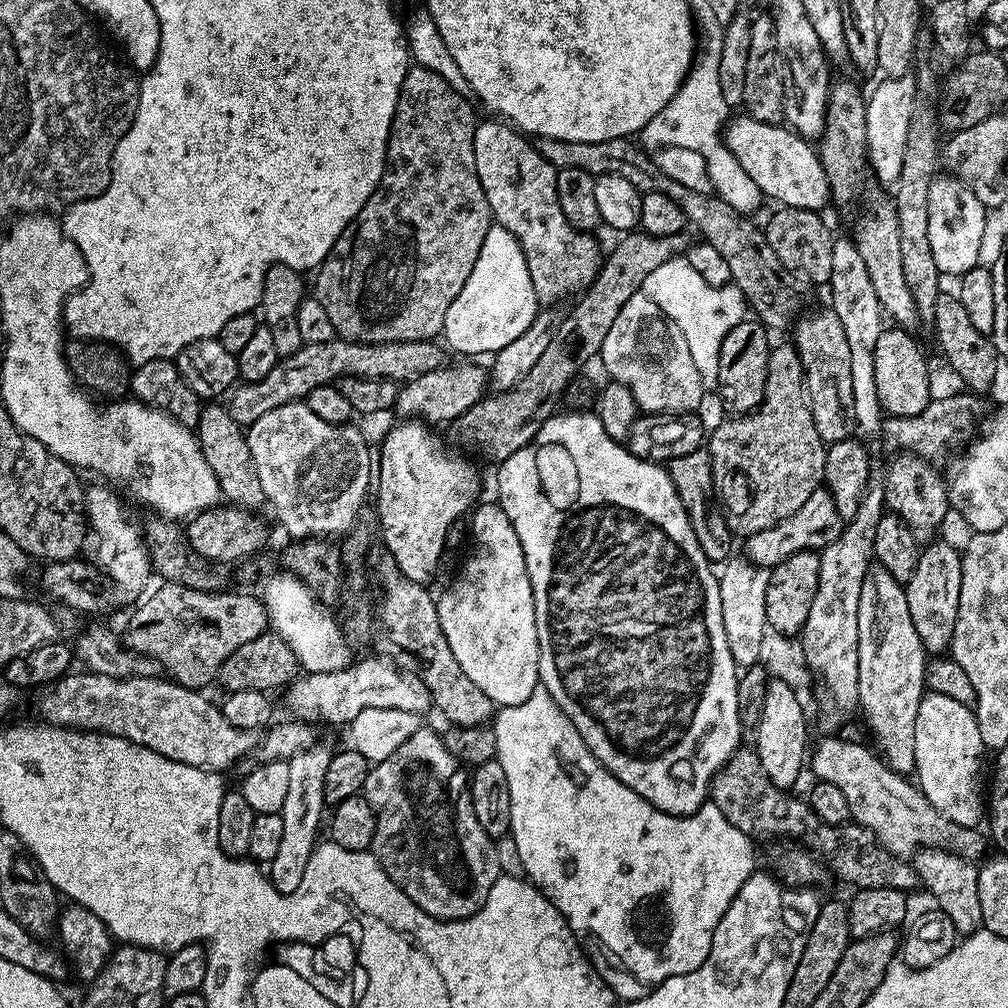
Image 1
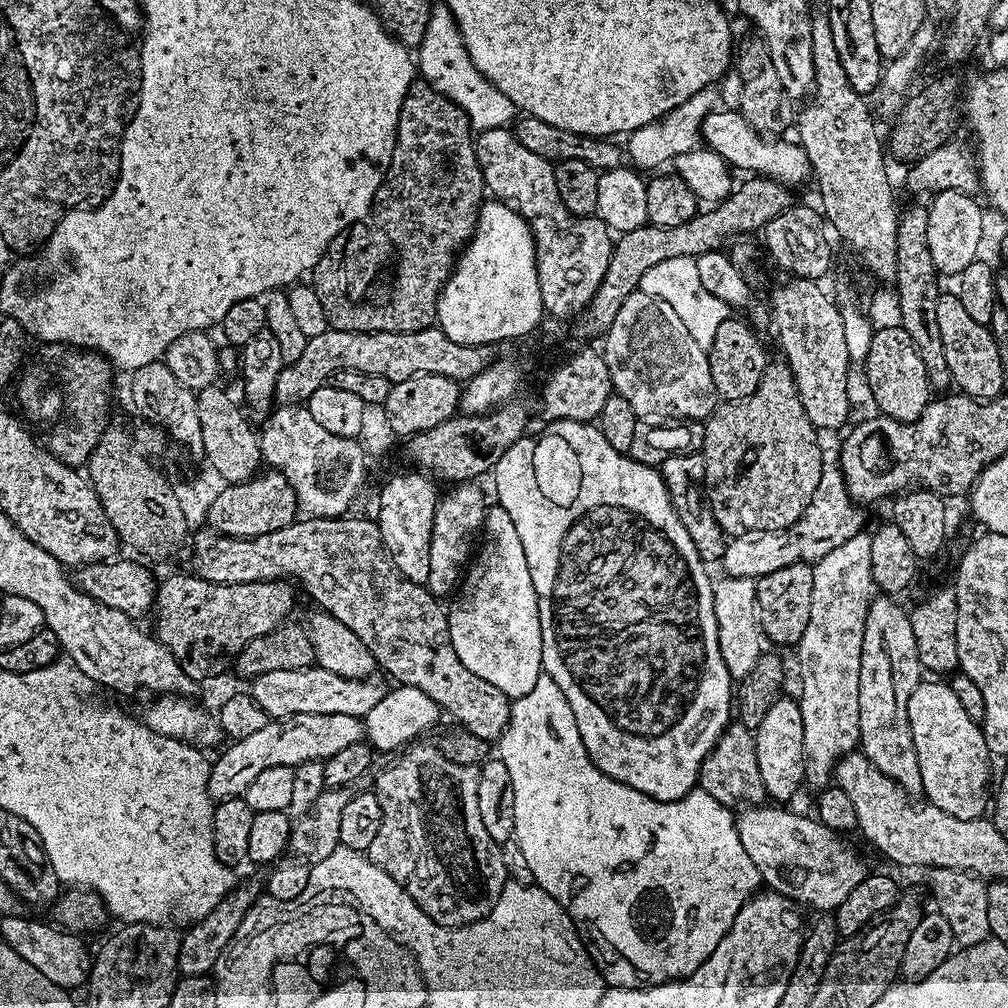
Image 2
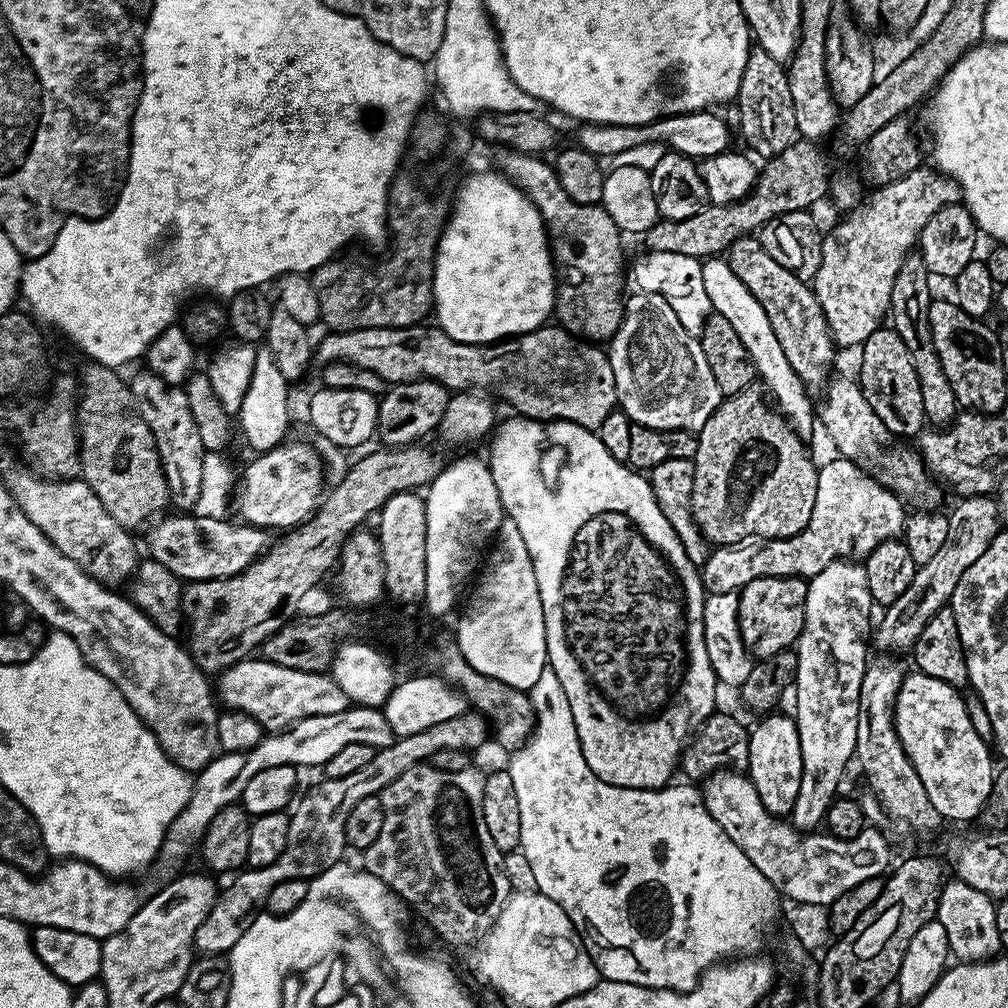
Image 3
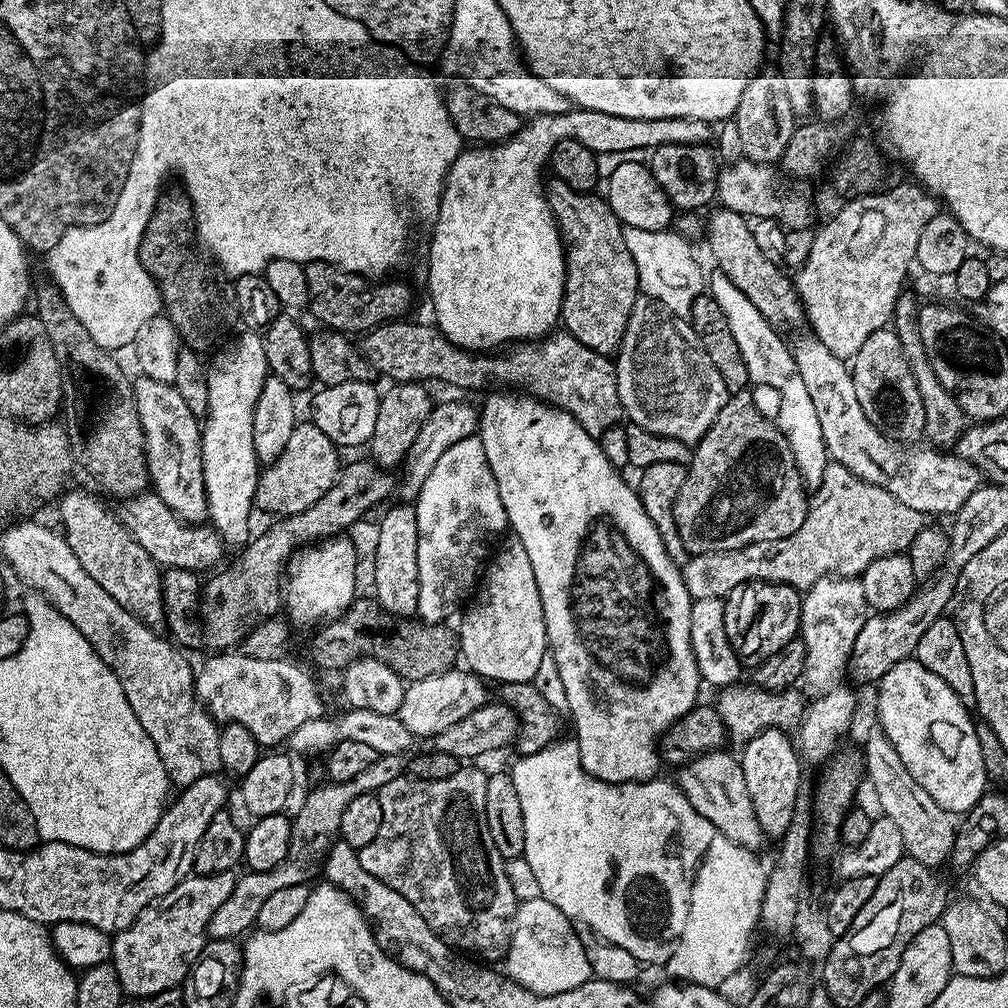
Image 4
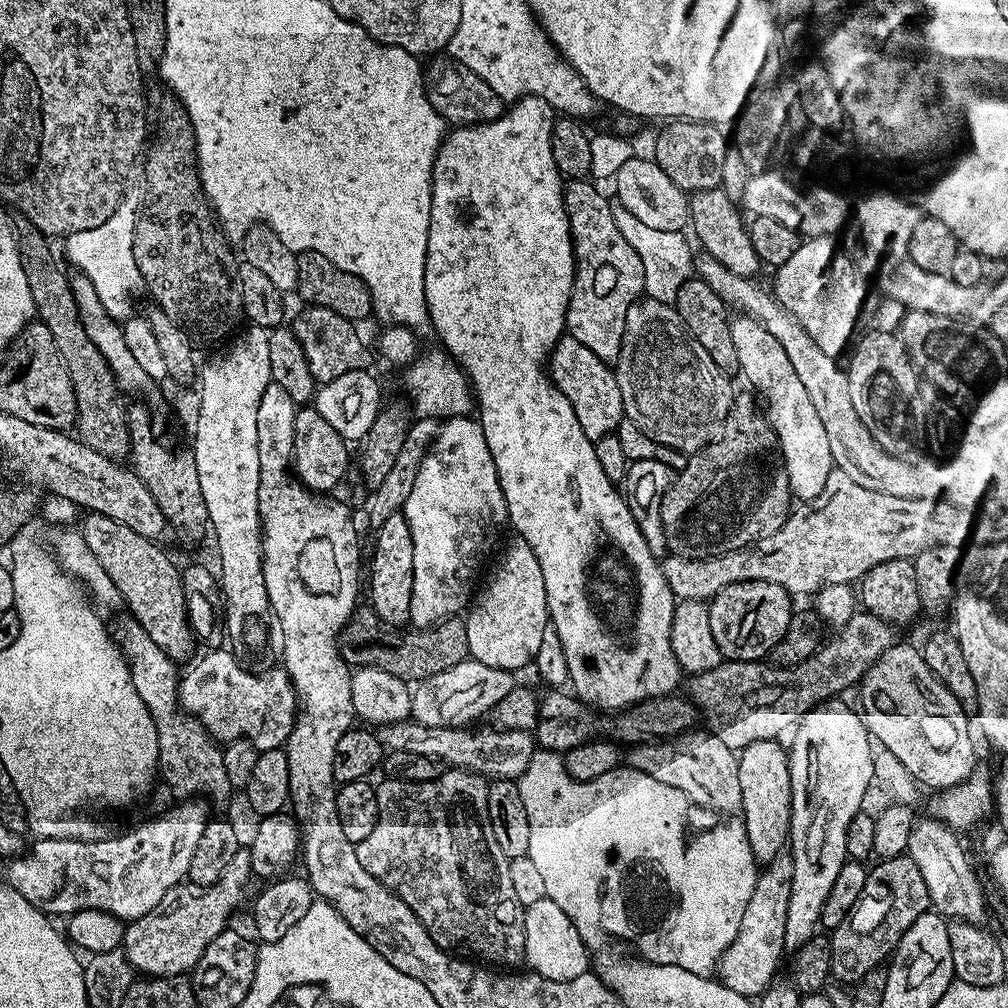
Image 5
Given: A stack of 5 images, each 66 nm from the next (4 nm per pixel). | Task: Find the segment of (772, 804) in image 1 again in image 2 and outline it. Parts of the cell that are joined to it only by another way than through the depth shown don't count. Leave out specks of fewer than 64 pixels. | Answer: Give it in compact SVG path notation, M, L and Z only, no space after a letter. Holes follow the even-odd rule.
M739 722L729 723L708 757L700 763L698 787L706 790L706 794L720 804L760 806L765 803L766 793L762 786L762 774L758 771L758 750L753 729Z

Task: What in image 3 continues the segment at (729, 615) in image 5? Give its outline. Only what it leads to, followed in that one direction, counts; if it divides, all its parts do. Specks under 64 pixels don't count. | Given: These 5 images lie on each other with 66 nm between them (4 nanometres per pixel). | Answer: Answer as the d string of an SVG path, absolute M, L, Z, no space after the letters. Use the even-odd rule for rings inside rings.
M799 576L754 578L738 595L740 633L749 652L756 658L769 658L791 649L800 636L806 614L808 580Z

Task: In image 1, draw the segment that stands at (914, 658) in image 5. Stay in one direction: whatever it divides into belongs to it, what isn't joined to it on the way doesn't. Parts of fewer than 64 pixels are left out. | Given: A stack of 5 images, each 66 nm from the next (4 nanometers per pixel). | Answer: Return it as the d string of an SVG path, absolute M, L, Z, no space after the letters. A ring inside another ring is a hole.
M931 691L920 699L918 718L914 718L914 776L934 810L963 828L976 828L979 820L986 816L986 788L980 785L979 776L984 755L986 749L982 734L978 734L973 709Z

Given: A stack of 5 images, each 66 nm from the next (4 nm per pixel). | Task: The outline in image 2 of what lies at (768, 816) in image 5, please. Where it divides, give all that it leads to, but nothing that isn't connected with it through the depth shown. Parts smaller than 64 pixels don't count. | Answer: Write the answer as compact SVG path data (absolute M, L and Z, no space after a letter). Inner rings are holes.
M779 698L766 711L761 724L754 730L758 750L758 771L762 774L762 786L773 801L788 802L804 784L804 735L802 734L802 710L795 699Z

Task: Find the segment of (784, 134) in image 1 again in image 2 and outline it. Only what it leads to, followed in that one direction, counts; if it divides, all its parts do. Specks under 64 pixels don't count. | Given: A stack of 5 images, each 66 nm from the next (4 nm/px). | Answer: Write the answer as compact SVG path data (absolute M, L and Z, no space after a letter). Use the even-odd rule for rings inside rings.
M721 107L706 114L701 124L700 139L712 151L717 152L733 168L741 168L744 174L766 176L770 180L778 180L789 186L797 186L804 179L809 179L810 169L804 149L799 143L792 144L788 138L769 138L761 136L746 122L740 111L731 112Z

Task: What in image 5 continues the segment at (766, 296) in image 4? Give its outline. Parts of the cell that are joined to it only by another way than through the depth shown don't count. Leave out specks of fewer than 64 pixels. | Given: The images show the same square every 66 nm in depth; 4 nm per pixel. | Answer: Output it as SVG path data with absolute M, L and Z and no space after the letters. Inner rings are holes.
M721 187L693 192L688 196L688 219L694 240L696 235L695 243L700 243L700 248L726 266L727 270L752 278L756 276L755 272L762 268L762 261L750 242L746 220L743 218L745 219L737 203L732 202Z

